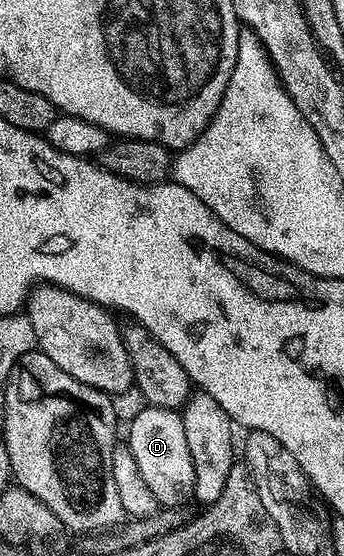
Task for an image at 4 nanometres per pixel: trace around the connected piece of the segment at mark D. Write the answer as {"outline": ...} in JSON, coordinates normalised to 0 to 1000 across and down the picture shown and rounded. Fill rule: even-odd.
{"outline":[[[422,728],[384,752],[372,766],[366,800],[424,863],[424,878],[448,885],[468,912],[512,914],[520,903],[549,901],[564,878],[564,827],[552,827],[552,804],[541,799],[532,750],[515,739]]]}

